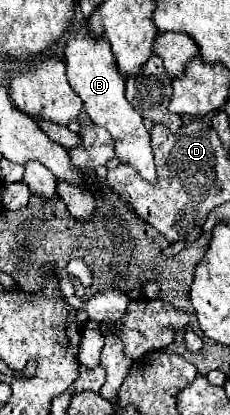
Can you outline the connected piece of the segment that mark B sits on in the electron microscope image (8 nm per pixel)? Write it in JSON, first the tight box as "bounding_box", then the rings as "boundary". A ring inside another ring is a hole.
{"bounding_box":[64,23,156,183],"boundary":[[[88,23],[76,31],[70,31],[70,35],[66,37],[64,63],[66,63],[68,83],[84,101],[84,109],[92,119],[92,123],[108,129],[110,135],[114,137],[118,159],[138,169],[138,173],[152,183],[156,179],[156,169],[154,169],[154,155],[150,147],[150,133],[142,125],[140,113],[136,113],[136,109],[132,109],[132,105],[124,97],[124,77],[118,73],[108,41],[104,41],[104,37],[96,37],[96,35],[92,37]]]}

